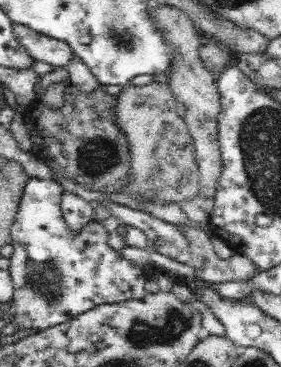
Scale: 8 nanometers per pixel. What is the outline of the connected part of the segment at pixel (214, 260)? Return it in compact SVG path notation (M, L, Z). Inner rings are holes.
M180 226L189 241L192 251L195 276L206 284L231 282L249 282L256 273L255 264L246 256L233 253L231 258L219 258L214 252L210 236L197 226Z

